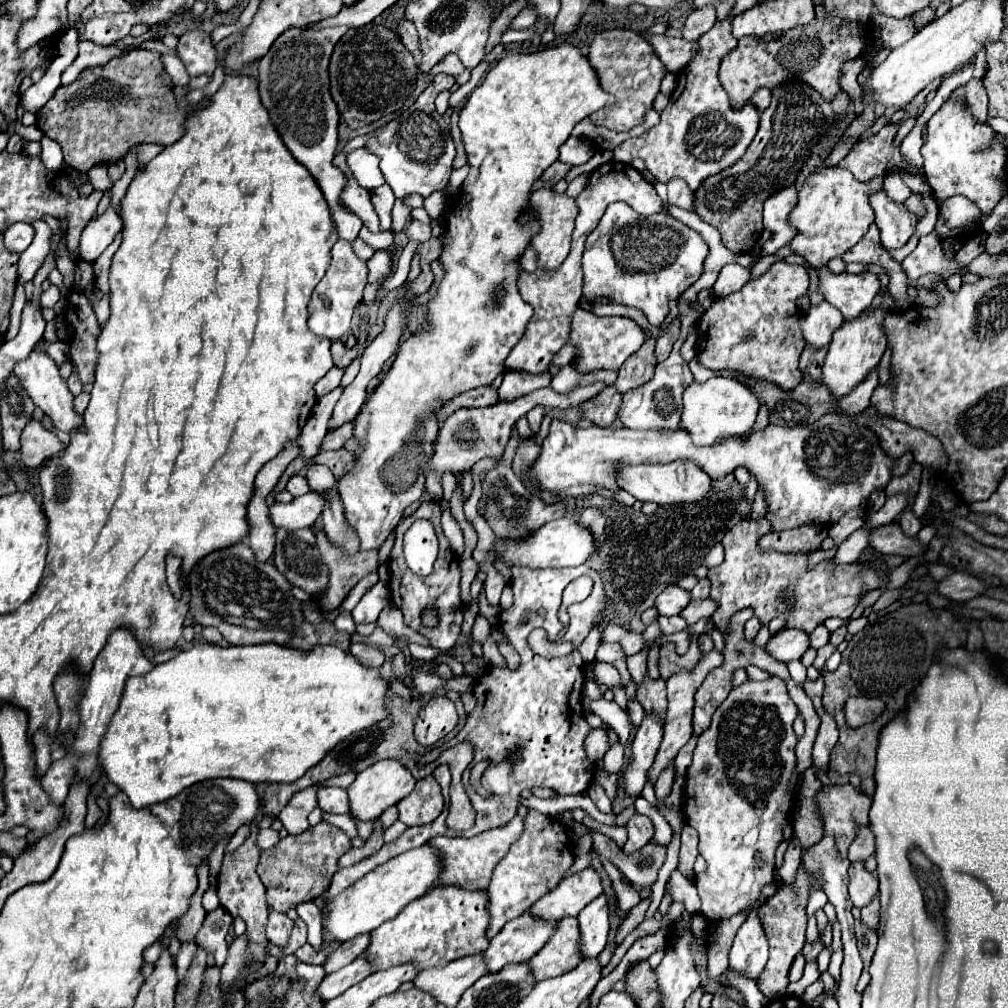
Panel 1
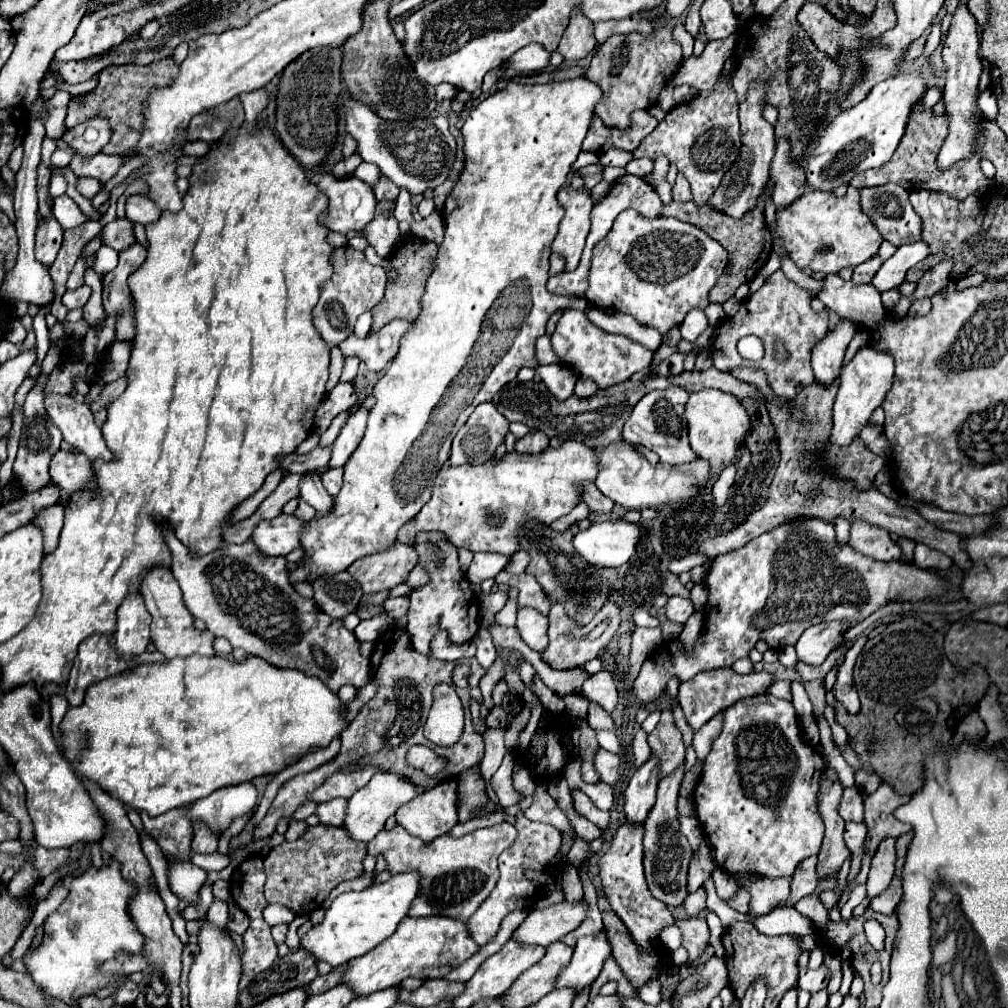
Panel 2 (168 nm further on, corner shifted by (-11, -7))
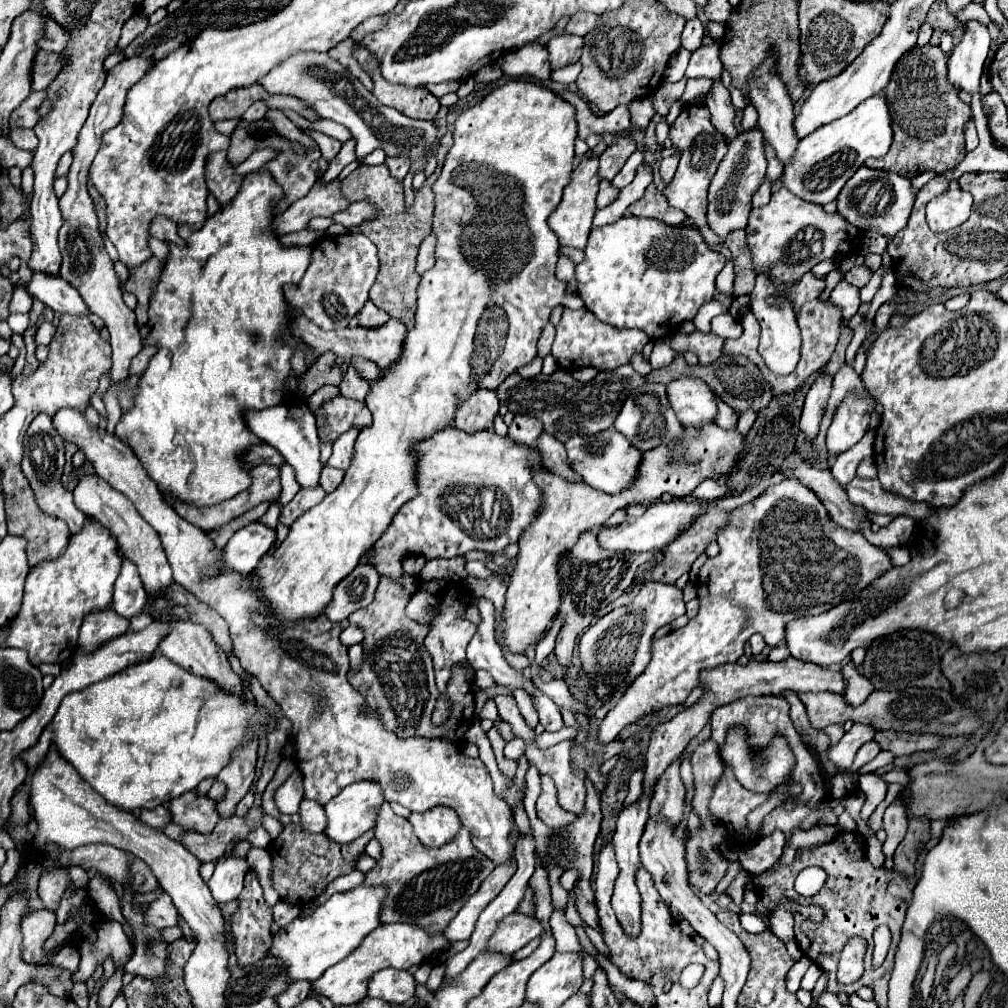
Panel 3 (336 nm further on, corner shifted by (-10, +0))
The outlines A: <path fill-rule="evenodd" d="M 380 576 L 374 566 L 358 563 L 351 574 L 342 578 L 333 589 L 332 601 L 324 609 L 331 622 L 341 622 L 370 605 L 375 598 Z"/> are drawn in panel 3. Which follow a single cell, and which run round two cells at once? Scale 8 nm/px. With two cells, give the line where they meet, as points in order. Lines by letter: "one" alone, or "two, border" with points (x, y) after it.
A: one

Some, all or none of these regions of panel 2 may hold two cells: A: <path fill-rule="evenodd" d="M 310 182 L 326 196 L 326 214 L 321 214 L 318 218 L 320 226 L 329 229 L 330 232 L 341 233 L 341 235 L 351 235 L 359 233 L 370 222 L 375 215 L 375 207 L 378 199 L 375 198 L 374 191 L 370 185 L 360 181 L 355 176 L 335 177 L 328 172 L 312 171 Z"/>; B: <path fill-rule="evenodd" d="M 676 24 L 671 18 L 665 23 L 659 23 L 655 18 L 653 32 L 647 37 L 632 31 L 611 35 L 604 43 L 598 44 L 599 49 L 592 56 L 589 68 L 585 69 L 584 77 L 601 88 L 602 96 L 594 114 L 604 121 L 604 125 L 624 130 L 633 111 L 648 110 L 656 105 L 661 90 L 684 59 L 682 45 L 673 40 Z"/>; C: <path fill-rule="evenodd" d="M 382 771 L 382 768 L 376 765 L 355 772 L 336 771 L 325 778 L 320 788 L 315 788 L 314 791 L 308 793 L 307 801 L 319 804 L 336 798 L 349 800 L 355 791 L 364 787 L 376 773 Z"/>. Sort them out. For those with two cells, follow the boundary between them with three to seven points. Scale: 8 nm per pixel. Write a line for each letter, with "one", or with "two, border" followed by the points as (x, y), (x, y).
A: one
B: one
C: one

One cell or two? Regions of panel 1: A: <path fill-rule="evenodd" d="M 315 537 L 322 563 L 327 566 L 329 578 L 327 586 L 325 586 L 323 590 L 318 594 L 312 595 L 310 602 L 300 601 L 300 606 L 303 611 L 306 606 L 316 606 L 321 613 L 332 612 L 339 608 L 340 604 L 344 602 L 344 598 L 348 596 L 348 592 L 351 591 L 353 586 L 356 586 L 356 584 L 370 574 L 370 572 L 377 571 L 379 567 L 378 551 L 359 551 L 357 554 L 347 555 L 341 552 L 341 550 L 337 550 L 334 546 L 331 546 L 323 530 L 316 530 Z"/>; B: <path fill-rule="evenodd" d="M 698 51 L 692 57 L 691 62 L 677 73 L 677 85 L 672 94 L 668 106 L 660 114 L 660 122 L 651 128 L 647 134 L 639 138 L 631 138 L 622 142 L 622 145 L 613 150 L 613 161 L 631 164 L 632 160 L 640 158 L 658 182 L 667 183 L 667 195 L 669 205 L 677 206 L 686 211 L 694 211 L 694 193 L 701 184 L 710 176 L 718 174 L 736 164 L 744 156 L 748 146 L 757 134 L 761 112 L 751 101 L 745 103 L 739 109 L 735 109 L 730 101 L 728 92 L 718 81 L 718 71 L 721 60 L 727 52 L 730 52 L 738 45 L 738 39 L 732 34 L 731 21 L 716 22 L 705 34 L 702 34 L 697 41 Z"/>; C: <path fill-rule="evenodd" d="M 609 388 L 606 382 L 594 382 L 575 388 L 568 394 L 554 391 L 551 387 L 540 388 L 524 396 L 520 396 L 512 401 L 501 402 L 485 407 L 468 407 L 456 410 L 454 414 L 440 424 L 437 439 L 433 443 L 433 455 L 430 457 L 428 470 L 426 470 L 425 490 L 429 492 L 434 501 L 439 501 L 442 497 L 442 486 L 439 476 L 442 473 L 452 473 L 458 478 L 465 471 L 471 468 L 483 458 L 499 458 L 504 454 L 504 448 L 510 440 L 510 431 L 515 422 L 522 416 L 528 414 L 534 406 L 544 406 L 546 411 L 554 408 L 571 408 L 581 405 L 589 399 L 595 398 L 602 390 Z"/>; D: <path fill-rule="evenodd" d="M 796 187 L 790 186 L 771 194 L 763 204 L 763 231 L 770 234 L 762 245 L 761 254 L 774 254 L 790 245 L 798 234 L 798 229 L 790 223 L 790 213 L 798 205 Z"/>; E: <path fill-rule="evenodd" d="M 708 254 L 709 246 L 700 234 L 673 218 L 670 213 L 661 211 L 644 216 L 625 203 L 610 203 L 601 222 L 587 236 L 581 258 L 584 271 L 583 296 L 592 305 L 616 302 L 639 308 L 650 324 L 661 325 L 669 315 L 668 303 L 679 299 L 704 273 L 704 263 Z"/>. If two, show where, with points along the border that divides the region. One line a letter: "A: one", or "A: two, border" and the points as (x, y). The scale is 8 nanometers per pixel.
A: one
B: two, border (666, 182), (673, 177), (680, 177), (692, 193)
C: one
D: one
E: one

